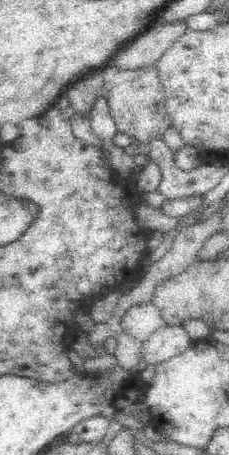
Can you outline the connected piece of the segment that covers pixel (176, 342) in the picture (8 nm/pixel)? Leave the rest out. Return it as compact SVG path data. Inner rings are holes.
M182 323L160 328L142 345L141 356L146 364L160 364L168 358L183 353L194 341L184 330Z

